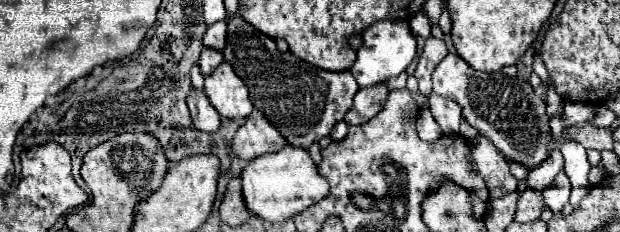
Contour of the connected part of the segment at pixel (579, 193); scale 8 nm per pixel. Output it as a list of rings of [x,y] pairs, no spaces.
[[[566,142],[562,144],[562,154],[564,154],[564,170],[568,174],[571,182],[571,195],[569,203],[576,207],[580,201],[590,192],[590,182],[588,182],[588,172],[592,170],[586,150],[582,144],[576,142]]]

